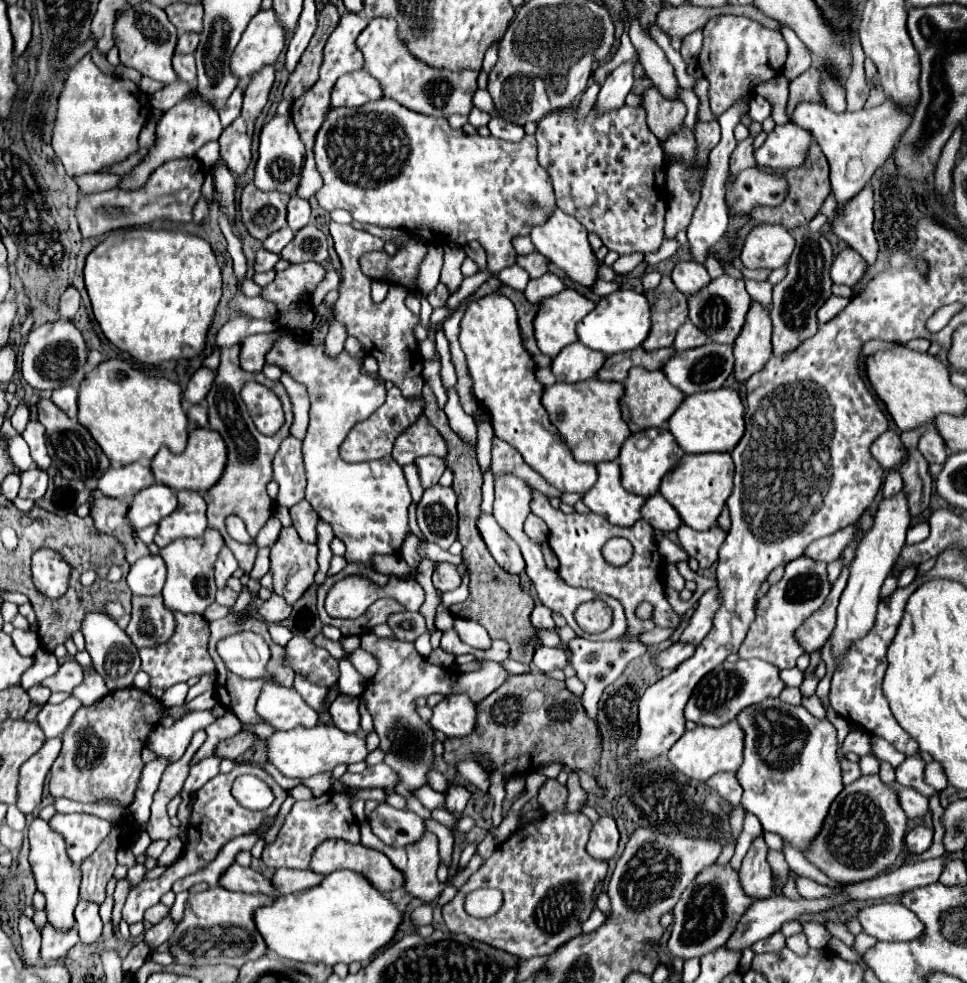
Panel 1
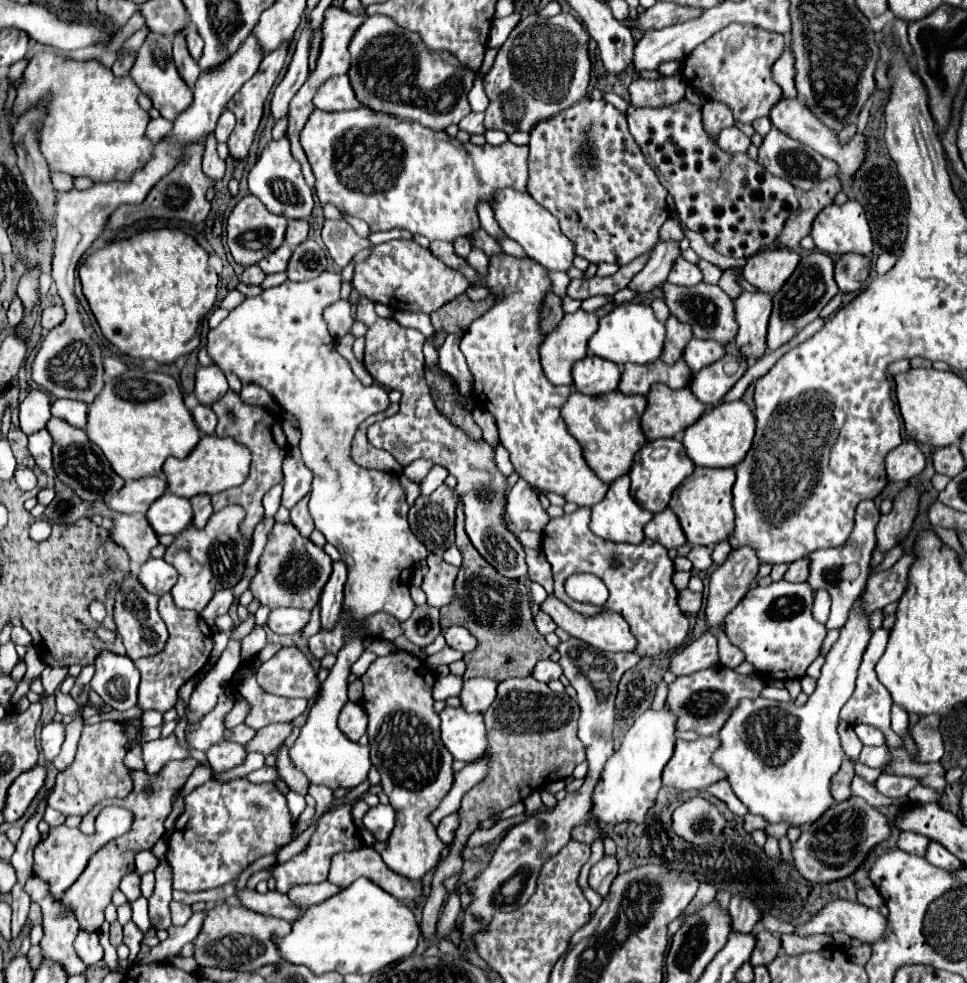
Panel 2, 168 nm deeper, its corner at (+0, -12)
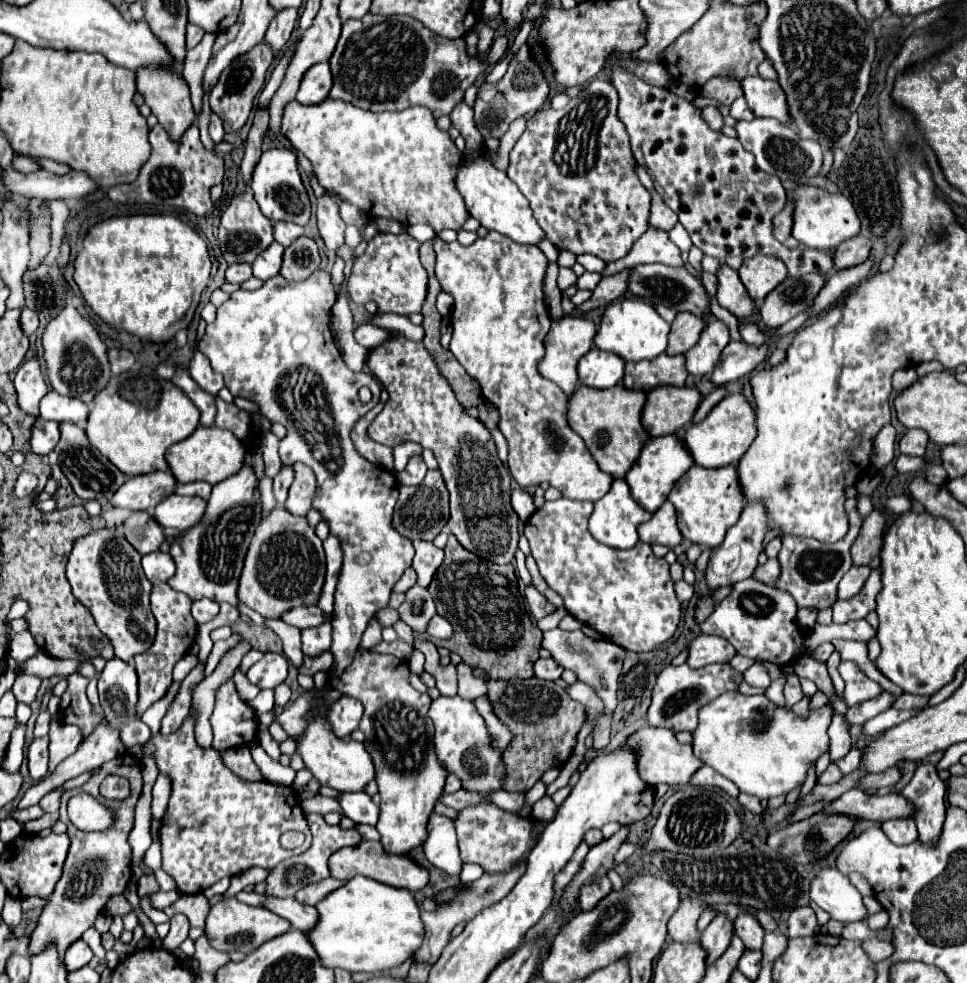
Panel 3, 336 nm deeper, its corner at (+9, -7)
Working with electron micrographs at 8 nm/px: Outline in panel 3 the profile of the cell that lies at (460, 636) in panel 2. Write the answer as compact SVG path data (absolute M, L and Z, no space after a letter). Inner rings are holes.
M435 615L427 627L427 633L437 639L449 639L453 635L453 627L447 619L443 619L441 615Z

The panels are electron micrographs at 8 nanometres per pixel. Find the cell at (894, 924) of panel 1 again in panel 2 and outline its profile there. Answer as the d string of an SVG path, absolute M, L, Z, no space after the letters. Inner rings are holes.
M836 898L830 900L816 916L812 916L806 924L796 926L796 936L808 934L832 934L832 932L846 932L850 938L858 938L864 944L872 944L880 940L886 930L886 918L860 902Z

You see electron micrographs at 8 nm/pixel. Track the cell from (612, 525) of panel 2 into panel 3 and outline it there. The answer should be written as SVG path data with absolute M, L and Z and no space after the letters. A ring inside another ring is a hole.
M615 479L609 493L605 497L601 497L599 501L595 501L595 509L589 517L589 531L591 535L609 545L609 547L615 547L615 549L631 549L639 537L637 537L637 525L651 519L651 513L645 511L643 507L639 507L633 499L631 499L631 493L629 493L629 487L627 487L627 481L625 479Z

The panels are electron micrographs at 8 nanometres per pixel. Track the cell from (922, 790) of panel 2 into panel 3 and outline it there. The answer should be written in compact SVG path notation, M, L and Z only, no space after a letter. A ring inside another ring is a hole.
M919 765L913 779L901 789L901 795L917 807L915 823L919 829L919 841L935 845L943 831L945 821L945 791L947 785L937 777L935 765Z

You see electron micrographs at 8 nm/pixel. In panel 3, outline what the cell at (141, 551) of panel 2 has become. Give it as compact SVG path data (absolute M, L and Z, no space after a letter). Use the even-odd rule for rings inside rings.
M133 511L123 523L125 539L141 553L153 553L163 541L163 529L151 519L147 511Z

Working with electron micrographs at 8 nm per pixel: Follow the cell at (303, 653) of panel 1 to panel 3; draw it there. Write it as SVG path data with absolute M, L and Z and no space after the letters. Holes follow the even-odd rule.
M265 653L261 661L257 661L249 671L247 679L259 689L275 689L285 683L289 675L289 661L279 653Z

